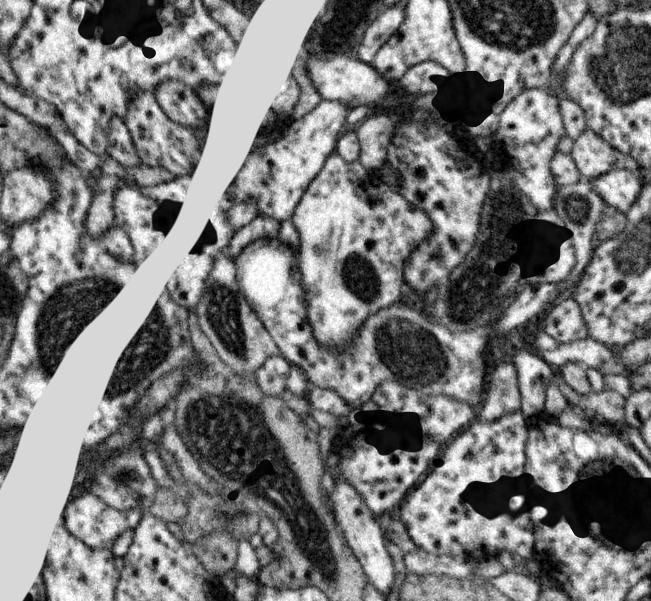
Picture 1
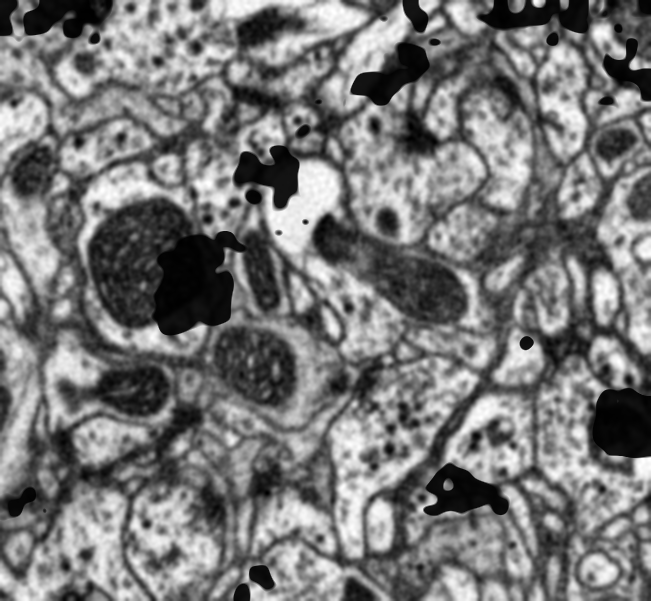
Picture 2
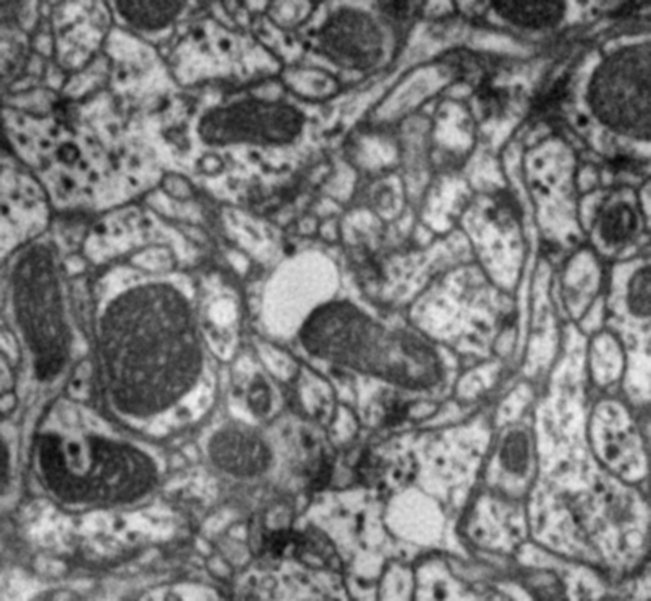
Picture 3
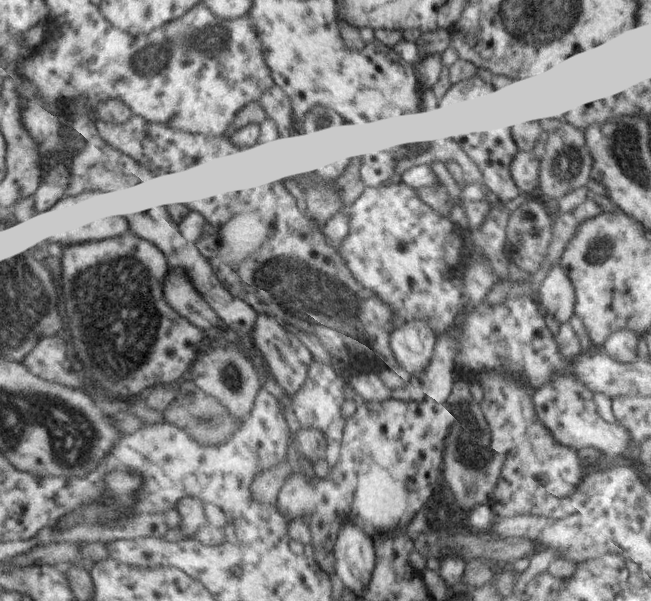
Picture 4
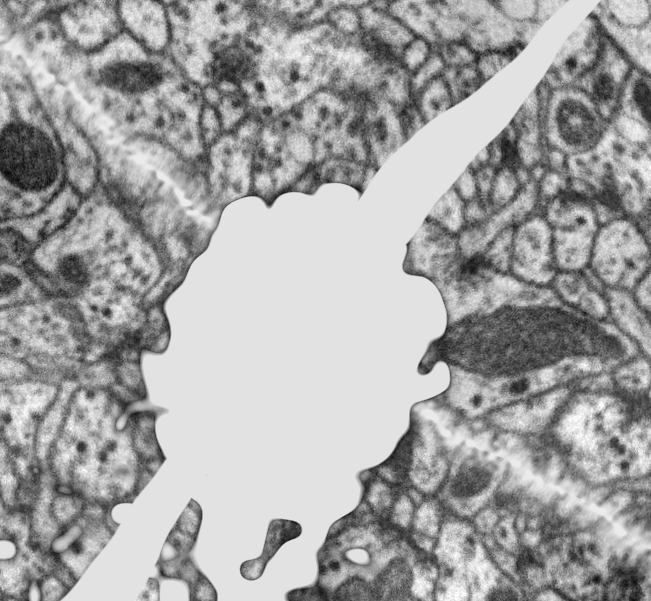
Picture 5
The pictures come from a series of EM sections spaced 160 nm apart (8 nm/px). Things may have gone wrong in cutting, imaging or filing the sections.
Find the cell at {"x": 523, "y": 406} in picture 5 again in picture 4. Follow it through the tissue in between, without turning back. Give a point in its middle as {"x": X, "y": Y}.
{"x": 566, "y": 407}

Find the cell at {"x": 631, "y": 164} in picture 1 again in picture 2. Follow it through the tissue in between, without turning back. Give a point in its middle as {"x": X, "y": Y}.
{"x": 625, "y": 102}

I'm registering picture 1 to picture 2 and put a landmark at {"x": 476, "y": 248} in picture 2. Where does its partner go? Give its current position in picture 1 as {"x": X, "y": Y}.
{"x": 439, "y": 302}

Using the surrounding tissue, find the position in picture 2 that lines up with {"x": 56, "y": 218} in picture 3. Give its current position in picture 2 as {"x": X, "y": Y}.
{"x": 59, "y": 131}

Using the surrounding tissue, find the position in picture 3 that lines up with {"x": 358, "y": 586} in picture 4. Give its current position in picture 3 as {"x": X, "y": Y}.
{"x": 384, "y": 599}

